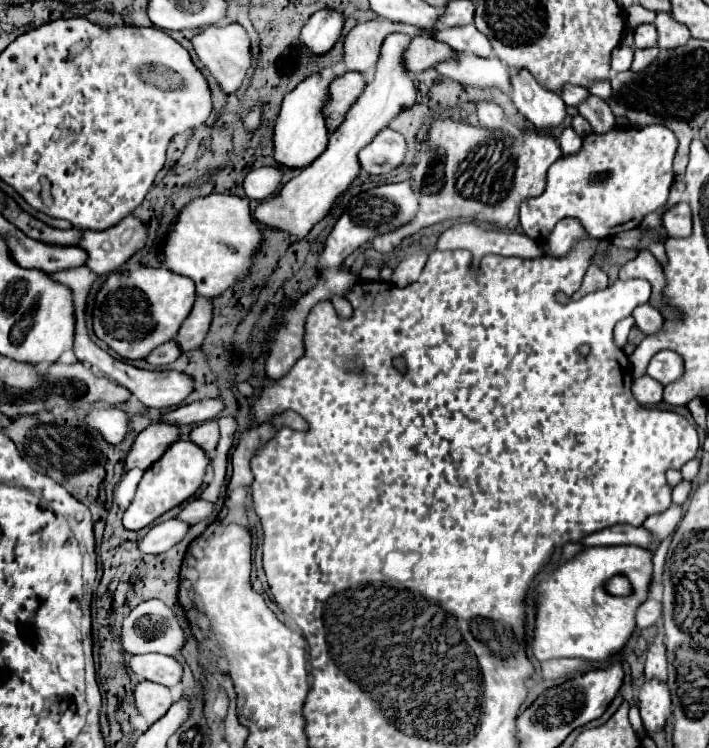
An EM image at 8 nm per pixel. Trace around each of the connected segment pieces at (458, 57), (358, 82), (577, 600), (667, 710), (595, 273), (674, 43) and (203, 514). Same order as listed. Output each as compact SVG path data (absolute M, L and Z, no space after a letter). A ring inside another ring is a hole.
M457 52L455 56L435 64L435 68L461 84L471 84L471 86L497 86L503 92L509 94L511 82L509 82L509 72L499 58L481 58L475 54L467 52Z
M345 72L331 82L329 100L323 106L323 118L329 132L337 130L347 110L355 104L355 100L363 92L363 88L365 88L365 80L359 72Z
M603 546L603 548L583 548L575 558L571 558L569 562L565 562L563 566L559 566L557 570L553 570L553 574L549 574L543 582L539 582L539 586L535 588L535 632L533 632L533 640L531 640L531 650L533 650L533 656L537 660L551 660L551 658L583 658L583 660L593 660L593 662L601 662L601 660L607 660L611 654L619 652L625 642L629 640L629 636L633 634L635 630L635 610L641 602L647 600L647 594L649 594L649 582L651 582L651 554L649 550L645 548L639 548L639 546ZM615 574L623 574L629 578L631 582L631 588L633 592L629 596L611 596L605 592L605 582L615 576Z
M653 678L647 680L639 692L639 710L643 718L643 726L649 732L657 732L665 726L671 716L671 698L667 686Z
M593 264L593 266L587 270L581 288L579 288L569 300L577 300L577 298L583 298L585 294L591 294L591 292L595 292L595 290L603 290L603 288L607 288L607 282L609 282L607 272L603 272L597 264Z
M659 12L657 20L655 20L655 28L659 32L659 48L677 48L683 46L689 40L689 30L687 26L675 22L675 18L667 12Z
M195 498L195 500L189 502L175 518L183 520L183 522L187 522L187 524L197 524L197 522L205 520L205 518L211 516L211 514L213 514L213 504Z

